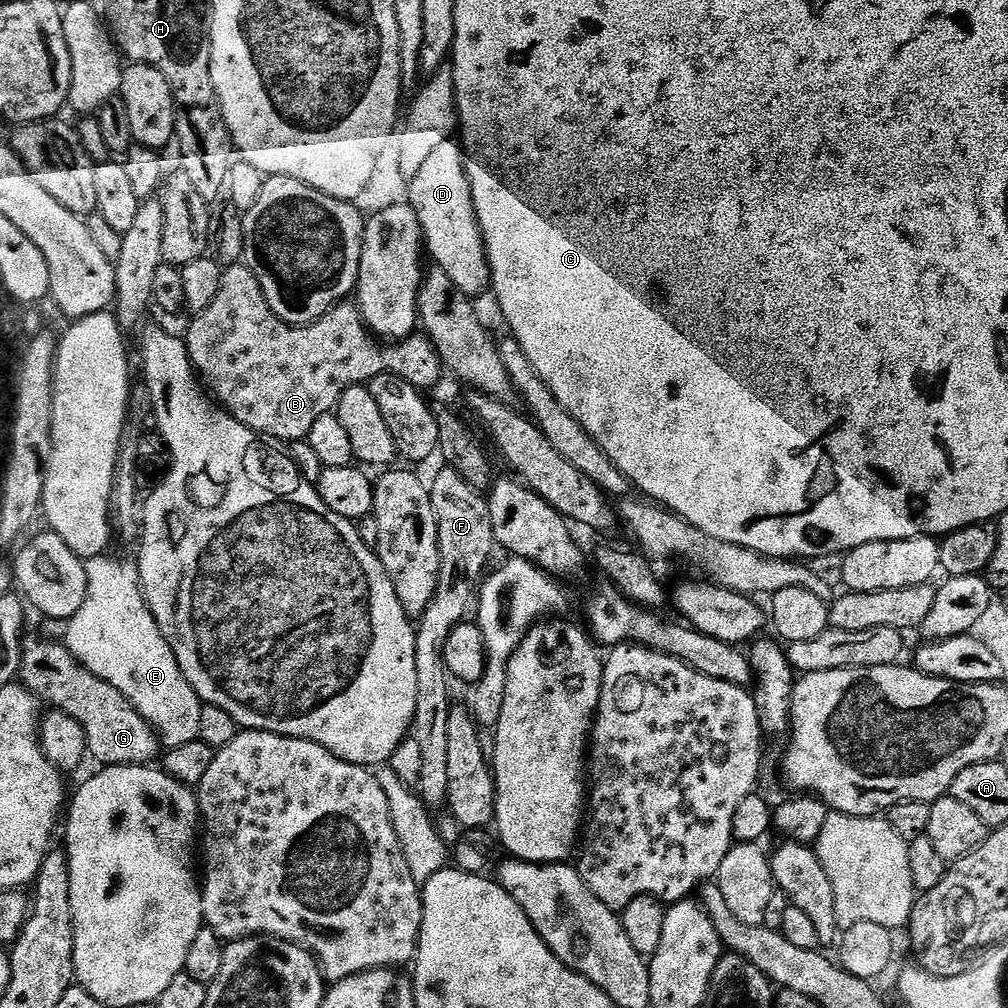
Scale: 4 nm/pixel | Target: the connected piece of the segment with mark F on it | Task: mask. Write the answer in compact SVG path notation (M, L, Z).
M447 466L441 469L441 472L430 480L434 518L438 522L440 569L434 594L415 625L414 670L417 671L417 701L414 705L414 718L410 729L410 739L418 742L422 753L422 774L418 795L429 810L443 809L448 799L446 794L447 722L450 722L450 710L454 697L448 693L450 677L447 668L444 667L444 643L452 630L467 617L464 615L467 612L469 615L470 605L489 567L488 559L491 558L492 548L494 549L496 544L487 499L477 489L469 486L466 478L462 478L462 474Z

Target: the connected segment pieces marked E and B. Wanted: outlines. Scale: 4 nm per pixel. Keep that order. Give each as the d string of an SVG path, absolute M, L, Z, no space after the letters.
M112 554L90 558L84 566L88 575L86 602L82 602L82 610L74 614L68 621L69 632L63 643L74 654L74 658L90 674L103 680L112 681L114 690L122 693L127 700L157 730L176 728L175 743L185 744L198 737L198 714L202 707L200 696L190 686L190 682L182 674L178 666L178 658L174 658L174 650L166 642L162 630L158 630L158 622L148 609L144 600L144 591L140 588L140 565L135 559L115 560Z
M239 262L223 269L218 292L214 294L214 300L206 306L206 310L202 310L195 317L196 320L188 328L188 336L186 335L186 343L188 345L188 356L192 360L192 366L196 370L197 377L202 381L203 387L214 397L215 403L219 404L225 412L230 413L238 422L242 422L242 426L246 426L250 430L257 432L261 438L269 438L273 436L276 440L286 440L285 442L307 441L310 429L314 427L314 422L318 422L318 418L322 418L322 414L333 411L337 402L340 401L341 394L351 388L353 384L367 385L368 381L374 379L378 374L383 372L393 372L396 376L401 376L406 382L410 382L416 388L421 390L429 390L440 380L440 372L442 373L442 365L436 349L433 348L431 341L423 334L413 334L404 339L395 342L381 343L376 336L369 331L367 325L364 324L363 318L357 305L352 302L341 302L335 304L326 314L322 314L322 318L318 318L312 324L287 324L285 320L279 320L268 308L266 298L262 294L262 290L258 286L258 278L254 278L254 274L248 267Z

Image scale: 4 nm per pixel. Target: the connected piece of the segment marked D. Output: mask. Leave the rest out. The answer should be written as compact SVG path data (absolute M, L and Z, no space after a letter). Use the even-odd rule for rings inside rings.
M455 140L441 142L439 146L426 158L420 170L407 185L406 202L416 212L421 226L423 243L427 253L434 258L433 263L444 270L450 277L456 289L467 296L478 298L491 287L488 255L485 253L484 239L481 236L480 223L473 206L473 192L470 190L469 178L464 173L463 147Z

